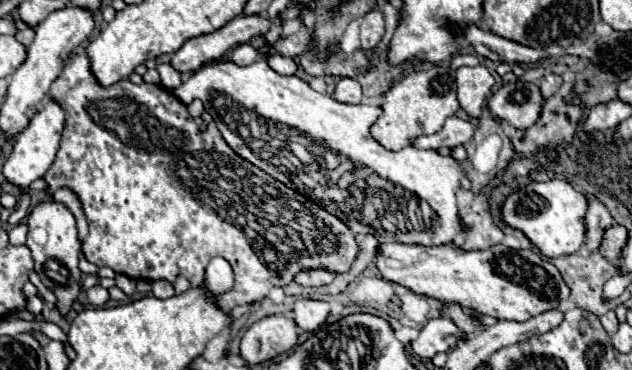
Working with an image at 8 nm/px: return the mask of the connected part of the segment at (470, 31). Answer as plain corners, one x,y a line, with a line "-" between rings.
470,24
464,32
464,40
468,40
480,56
490,58
492,62
508,62
508,64
528,64
538,62
546,58
544,50
534,50
528,46
522,46
518,42
506,40
494,32
482,30
476,24

